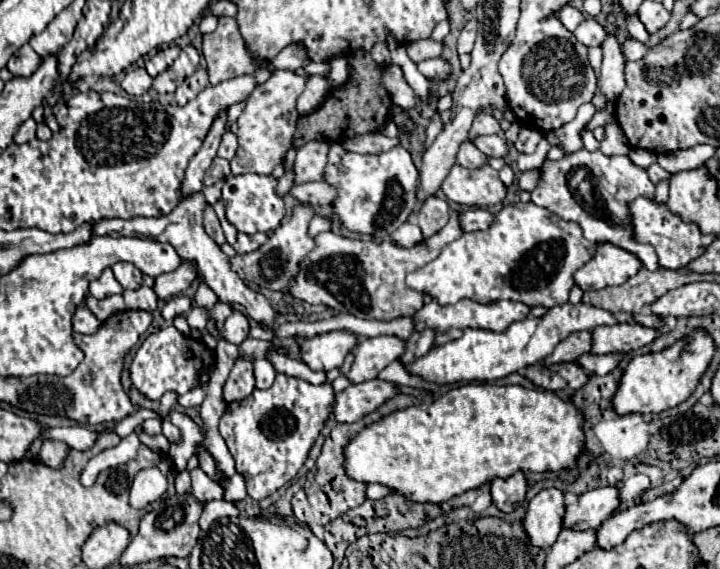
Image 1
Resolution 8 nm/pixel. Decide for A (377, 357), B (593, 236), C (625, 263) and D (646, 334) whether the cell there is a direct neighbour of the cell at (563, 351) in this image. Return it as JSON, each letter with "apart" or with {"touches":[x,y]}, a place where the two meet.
{"A":"apart","B":"apart","C":"apart","D":{"touches":[590,341]}}

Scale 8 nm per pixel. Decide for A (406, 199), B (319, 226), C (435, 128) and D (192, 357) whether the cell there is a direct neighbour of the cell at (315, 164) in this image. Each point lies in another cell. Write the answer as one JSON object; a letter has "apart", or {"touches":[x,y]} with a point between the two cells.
{"A":{"touches":[324,170]},"B":"apart","C":"apart","D":"apart"}

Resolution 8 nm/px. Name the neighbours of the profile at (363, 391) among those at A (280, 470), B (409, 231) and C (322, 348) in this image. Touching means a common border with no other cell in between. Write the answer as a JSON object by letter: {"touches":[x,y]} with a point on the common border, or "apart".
{"A":{"touches":[333,404]},"B":"apart","C":"apart"}

